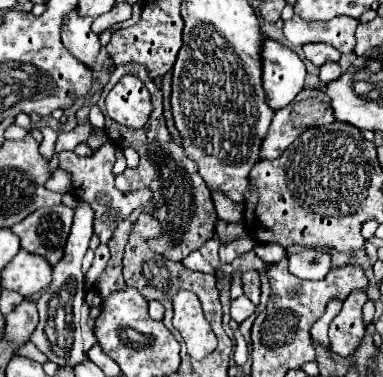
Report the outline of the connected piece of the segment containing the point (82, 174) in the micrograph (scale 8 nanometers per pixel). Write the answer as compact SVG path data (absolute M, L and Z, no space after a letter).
M104 143L90 157L78 157L74 151L62 151L60 153L60 169L68 171L72 175L72 193L78 199L88 201L92 205L92 209L96 211L96 215L94 215L94 233L100 237L100 241L104 245L110 241L112 233L116 231L116 227L118 227L118 223L122 219L126 219L132 211L144 207L144 203L152 199L150 189L140 189L140 191L132 191L132 193L120 193L114 187L112 167L114 167L114 143Z

